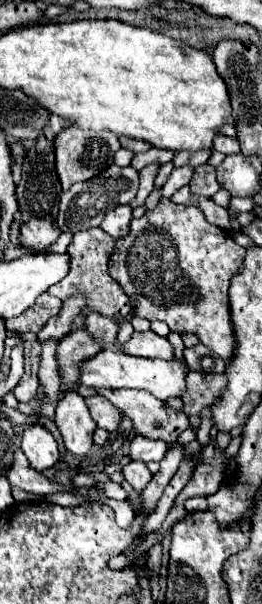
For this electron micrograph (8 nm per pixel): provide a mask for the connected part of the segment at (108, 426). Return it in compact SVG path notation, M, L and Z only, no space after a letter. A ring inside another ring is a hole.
M94 395L94 397L88 397L86 399L86 405L90 409L90 415L92 419L96 421L96 425L108 433L116 431L122 417L120 417L120 411L102 395Z

